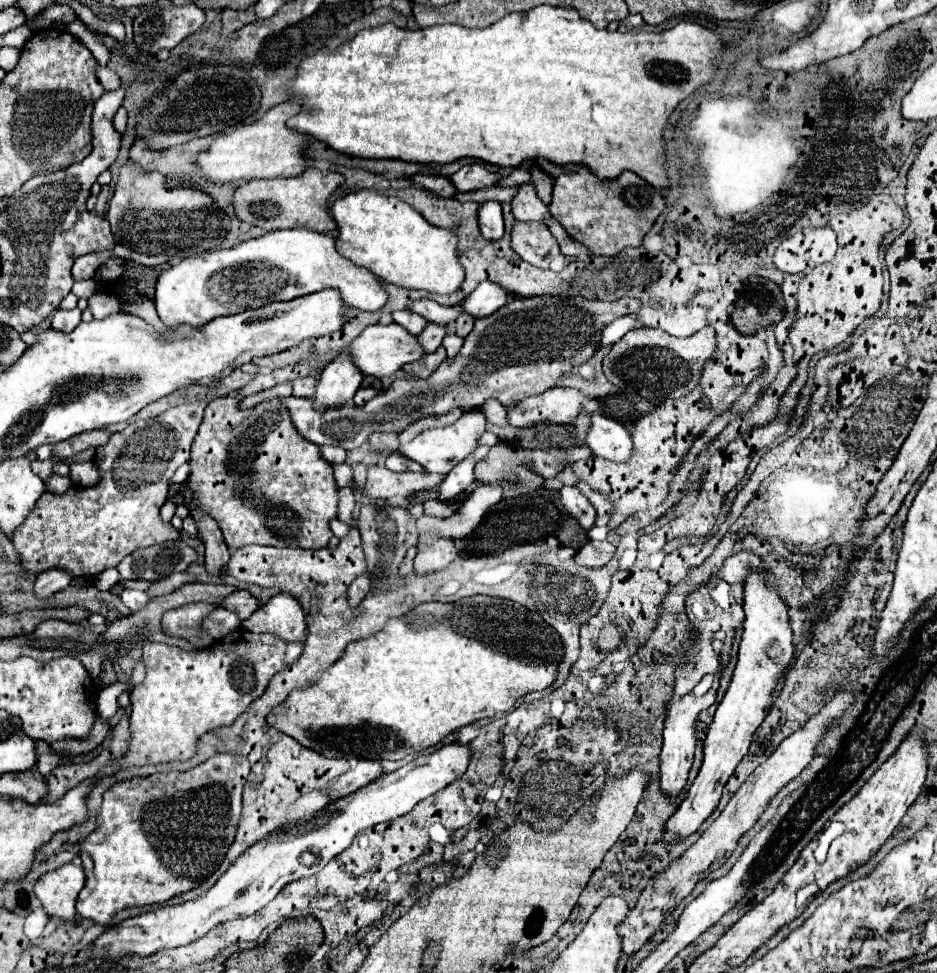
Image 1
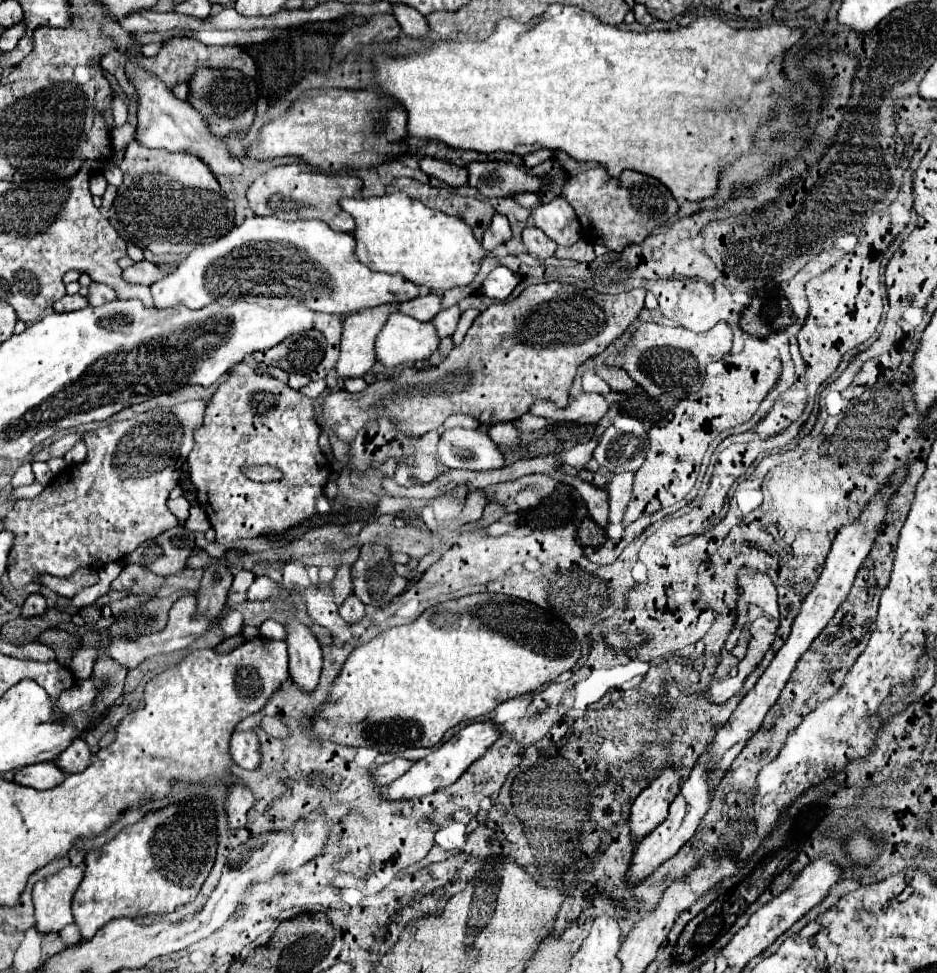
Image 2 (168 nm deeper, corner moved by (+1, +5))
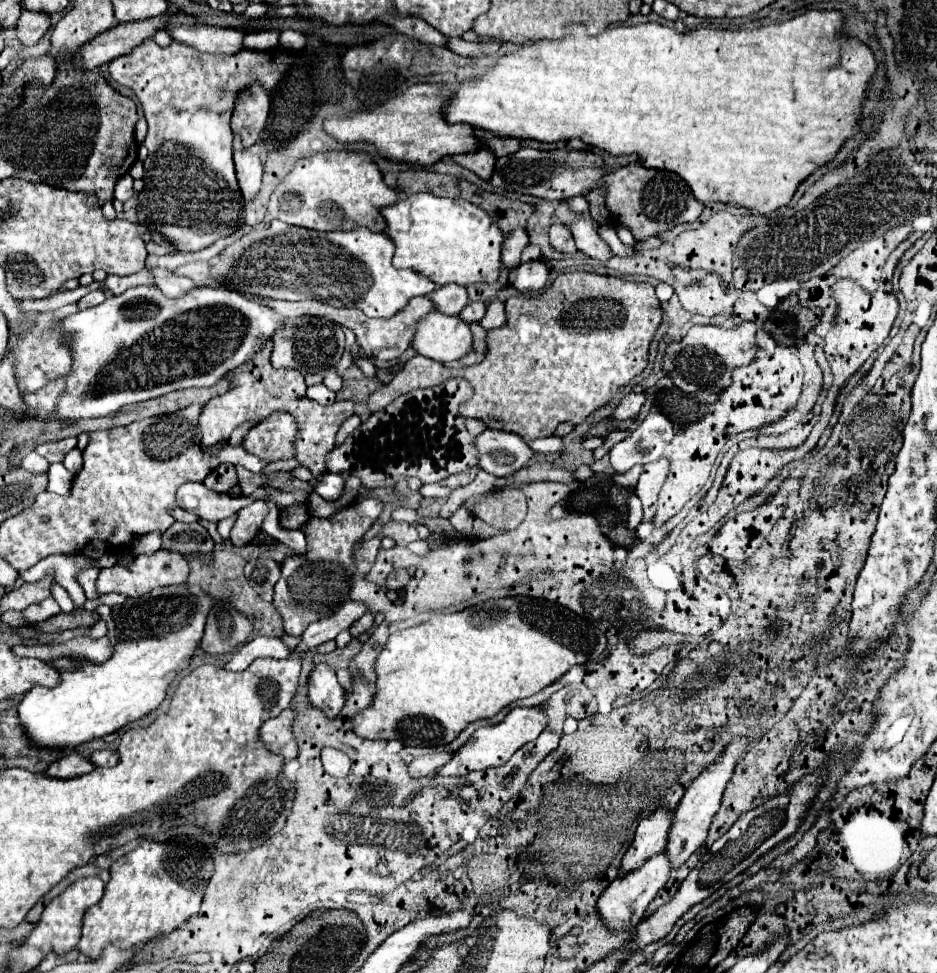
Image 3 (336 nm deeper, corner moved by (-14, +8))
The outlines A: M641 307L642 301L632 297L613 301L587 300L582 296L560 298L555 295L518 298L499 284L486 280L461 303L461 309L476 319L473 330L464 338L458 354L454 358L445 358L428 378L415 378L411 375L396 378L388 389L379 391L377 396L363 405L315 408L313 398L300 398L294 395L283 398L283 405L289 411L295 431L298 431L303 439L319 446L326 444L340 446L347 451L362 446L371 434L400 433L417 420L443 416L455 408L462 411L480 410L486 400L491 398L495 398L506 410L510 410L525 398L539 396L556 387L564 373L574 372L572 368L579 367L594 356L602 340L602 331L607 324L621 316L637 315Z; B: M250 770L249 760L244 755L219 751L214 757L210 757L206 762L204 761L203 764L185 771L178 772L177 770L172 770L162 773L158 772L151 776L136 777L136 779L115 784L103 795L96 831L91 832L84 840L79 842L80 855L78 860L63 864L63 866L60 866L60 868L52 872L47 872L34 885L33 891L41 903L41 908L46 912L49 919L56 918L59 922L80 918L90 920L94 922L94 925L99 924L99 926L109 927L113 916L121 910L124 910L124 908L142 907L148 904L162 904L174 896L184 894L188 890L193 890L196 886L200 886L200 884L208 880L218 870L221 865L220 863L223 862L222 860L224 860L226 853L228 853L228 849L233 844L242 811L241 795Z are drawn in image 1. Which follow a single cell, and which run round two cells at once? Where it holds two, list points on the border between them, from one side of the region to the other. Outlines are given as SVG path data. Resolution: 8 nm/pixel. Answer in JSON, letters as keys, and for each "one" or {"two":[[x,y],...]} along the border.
{"A":{"two":[[514,296],[492,313],[476,319]]},"B":{"two":[[78,859],[84,873],[84,885],[77,894],[74,904],[78,917]]}}

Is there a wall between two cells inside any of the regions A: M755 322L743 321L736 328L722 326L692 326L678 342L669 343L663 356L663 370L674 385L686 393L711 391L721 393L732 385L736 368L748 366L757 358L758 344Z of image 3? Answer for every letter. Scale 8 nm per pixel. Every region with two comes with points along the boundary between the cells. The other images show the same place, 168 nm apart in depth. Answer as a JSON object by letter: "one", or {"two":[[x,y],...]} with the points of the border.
{"A":"one"}

